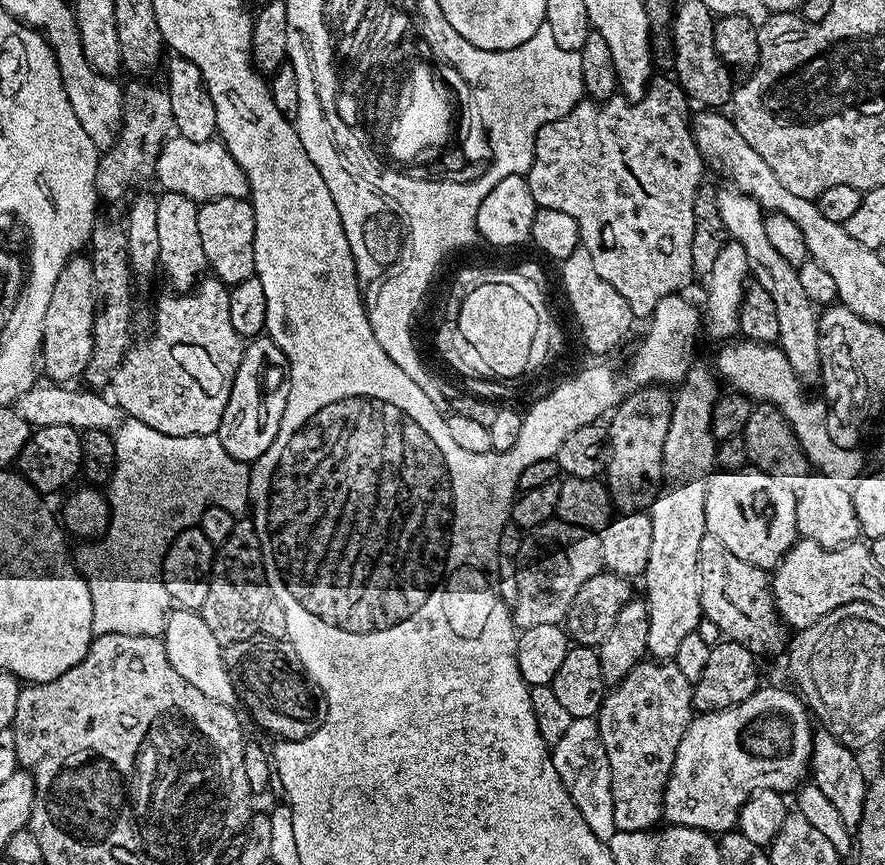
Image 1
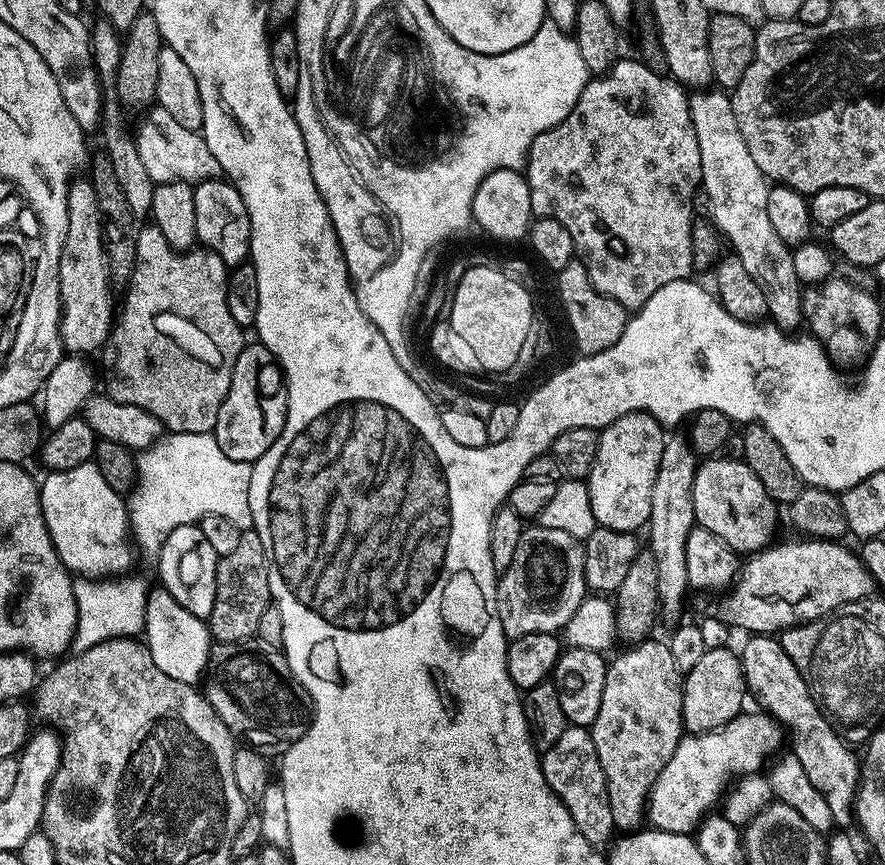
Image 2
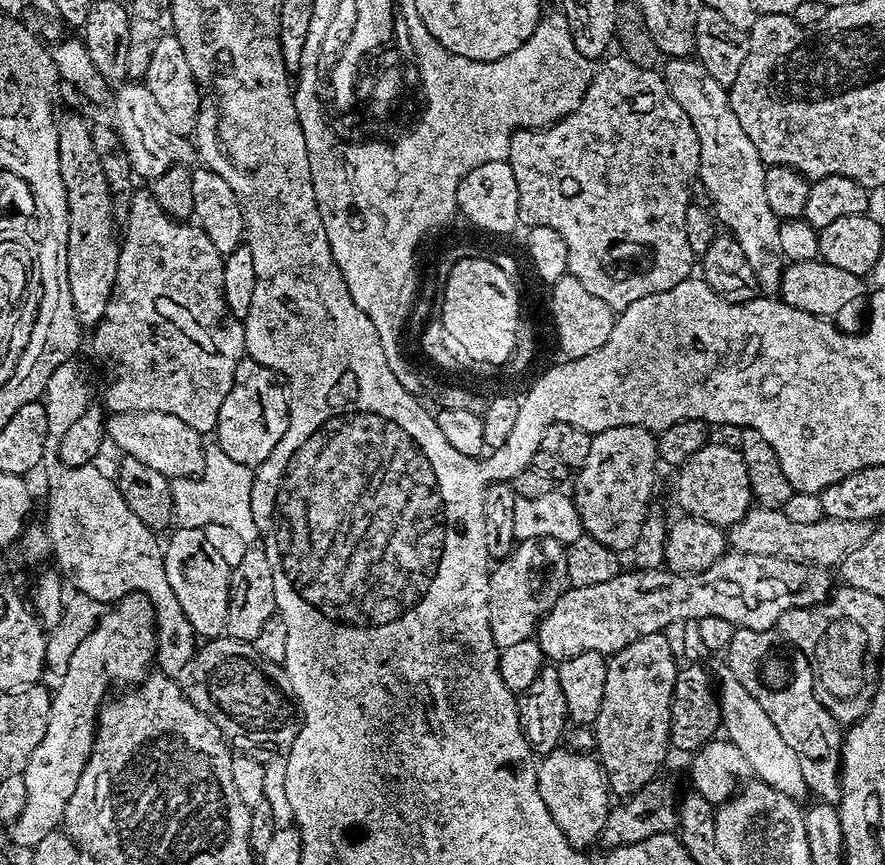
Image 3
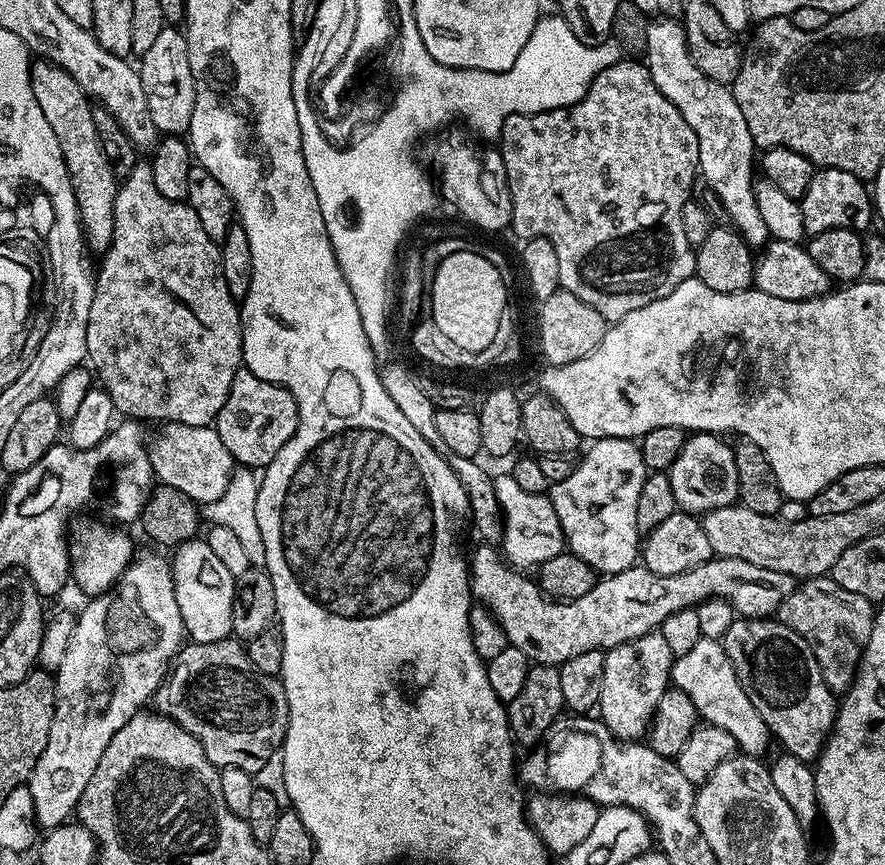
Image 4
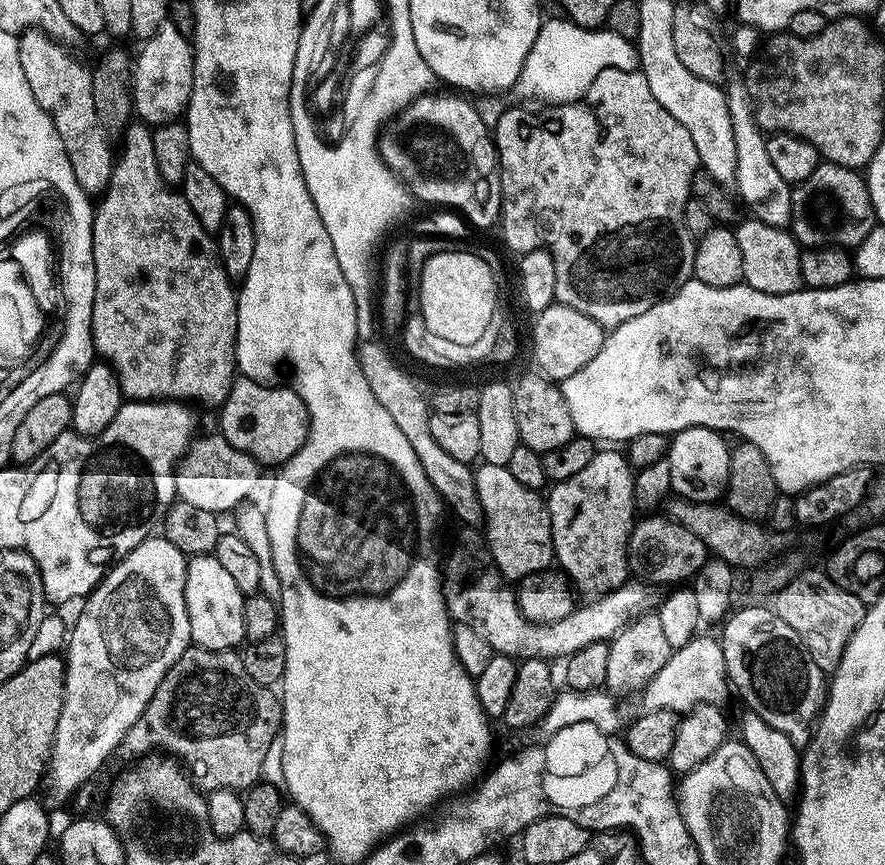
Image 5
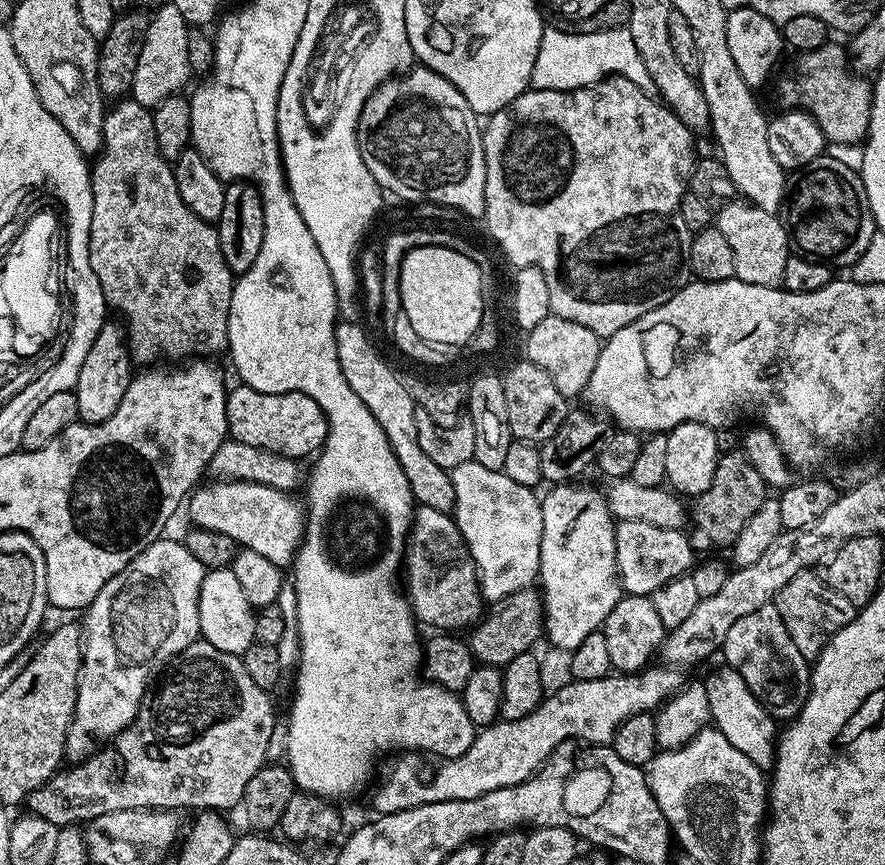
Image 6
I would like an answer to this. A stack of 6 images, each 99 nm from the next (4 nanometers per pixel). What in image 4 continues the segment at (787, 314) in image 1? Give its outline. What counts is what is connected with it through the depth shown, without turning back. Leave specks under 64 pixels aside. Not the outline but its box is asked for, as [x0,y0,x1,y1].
[643,19,770,249]

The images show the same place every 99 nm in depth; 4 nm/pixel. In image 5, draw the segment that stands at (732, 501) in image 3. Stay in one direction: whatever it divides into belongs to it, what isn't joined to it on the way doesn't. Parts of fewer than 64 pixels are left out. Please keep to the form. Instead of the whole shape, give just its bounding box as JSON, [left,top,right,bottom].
[666,428,732,504]

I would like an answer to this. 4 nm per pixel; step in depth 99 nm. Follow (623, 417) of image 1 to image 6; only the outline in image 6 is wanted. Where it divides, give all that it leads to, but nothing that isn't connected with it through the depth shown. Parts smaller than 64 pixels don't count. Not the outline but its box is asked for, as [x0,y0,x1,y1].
[538,482,622,650]

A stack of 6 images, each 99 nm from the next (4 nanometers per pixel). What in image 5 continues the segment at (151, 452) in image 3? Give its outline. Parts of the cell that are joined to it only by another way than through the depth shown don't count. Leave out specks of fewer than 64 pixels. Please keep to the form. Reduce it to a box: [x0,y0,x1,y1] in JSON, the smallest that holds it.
[176,434,262,514]

